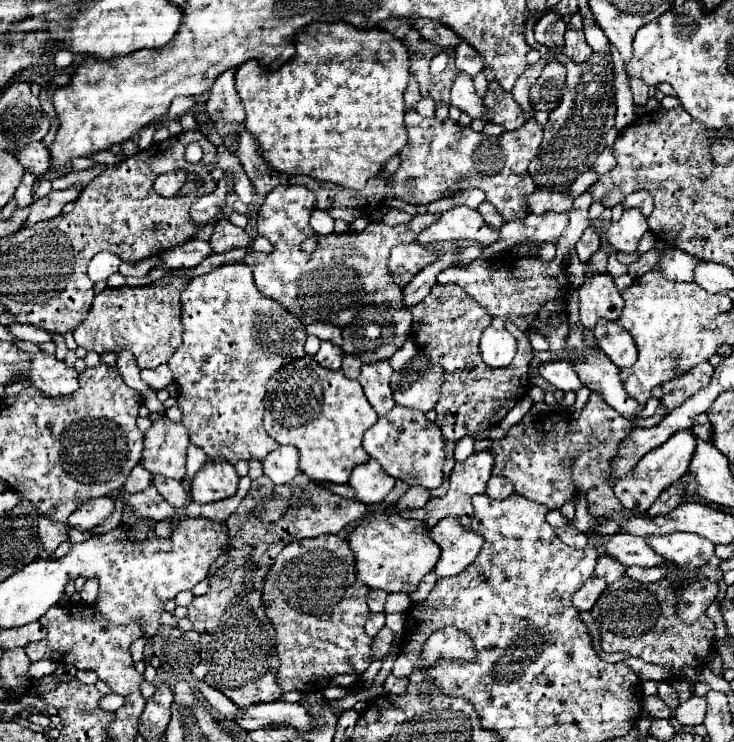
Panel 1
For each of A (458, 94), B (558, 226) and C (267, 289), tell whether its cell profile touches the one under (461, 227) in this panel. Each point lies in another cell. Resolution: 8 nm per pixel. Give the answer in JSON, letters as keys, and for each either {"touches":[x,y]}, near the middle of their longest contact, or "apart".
{"A":"apart","B":{"touches":[494,242]},"C":{"touches":[426,227]}}

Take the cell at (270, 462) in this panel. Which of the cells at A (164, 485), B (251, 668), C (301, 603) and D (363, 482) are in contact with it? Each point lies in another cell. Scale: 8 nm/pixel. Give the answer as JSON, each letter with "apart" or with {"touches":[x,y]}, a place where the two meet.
{"A":"apart","B":{"touches":[270,479]},"C":"apart","D":"apart"}

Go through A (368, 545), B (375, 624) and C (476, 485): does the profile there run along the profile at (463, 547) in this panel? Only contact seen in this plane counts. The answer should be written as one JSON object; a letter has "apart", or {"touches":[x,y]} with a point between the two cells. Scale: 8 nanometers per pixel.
{"A":{"touches":[438,545]},"B":"apart","C":{"touches":[447,517]}}

